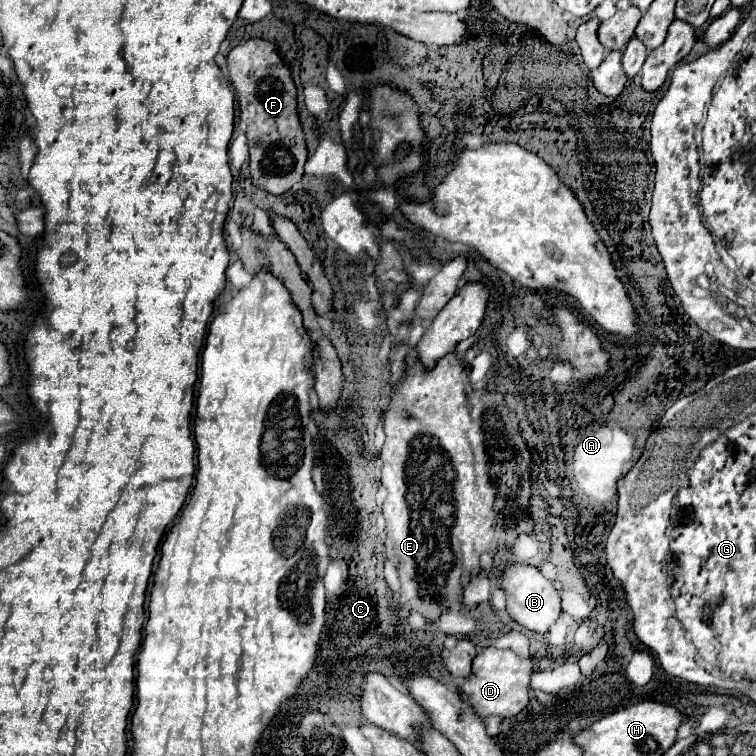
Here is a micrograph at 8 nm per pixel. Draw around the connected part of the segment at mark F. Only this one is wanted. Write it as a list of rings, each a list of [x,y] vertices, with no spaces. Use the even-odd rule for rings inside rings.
[[[248,40],[246,44],[238,44],[228,54],[228,68],[230,68],[230,80],[238,94],[238,106],[240,106],[240,118],[246,122],[248,130],[248,148],[250,148],[250,174],[256,186],[272,192],[272,194],[284,194],[288,192],[296,182],[304,176],[304,162],[308,158],[304,130],[298,116],[298,102],[296,102],[296,84],[292,80],[292,72],[286,66],[282,66],[282,56],[278,62],[278,50],[270,42],[262,44],[266,40]]]

